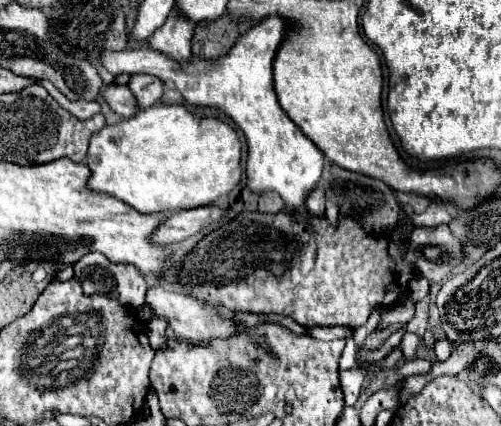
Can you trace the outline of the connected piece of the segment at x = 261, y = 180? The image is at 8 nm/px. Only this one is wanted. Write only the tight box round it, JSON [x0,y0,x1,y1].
[100,16,324,208]

